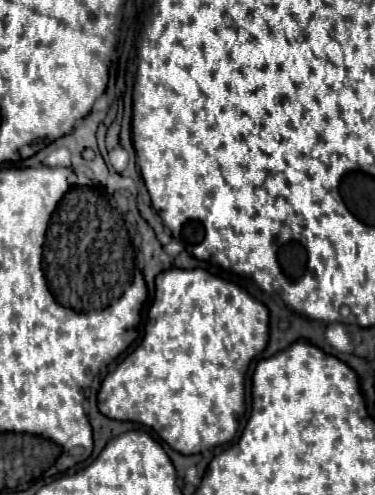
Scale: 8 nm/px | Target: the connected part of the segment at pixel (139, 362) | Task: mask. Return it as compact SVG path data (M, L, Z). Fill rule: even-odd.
M180 268L164 270L162 274L156 276L156 292L154 292L154 302L152 302L152 306L148 310L148 322L144 326L144 338L142 338L140 346L130 356L126 356L118 364L118 368L114 372L110 372L104 378L104 382L102 382L100 390L98 390L98 410L104 416L112 418L112 420L138 422L138 424L144 424L144 426L152 428L170 448L174 448L176 452L180 452L184 456L200 454L200 452L204 452L208 448L226 444L226 442L230 442L234 438L236 428L238 428L238 420L244 414L244 376L246 376L246 370L248 370L252 358L258 356L266 348L266 342L268 342L268 308L262 302L252 300L236 284L226 282L222 278L216 278L216 276L212 276L210 272L206 272L202 268L196 268L196 270L180 270Z

